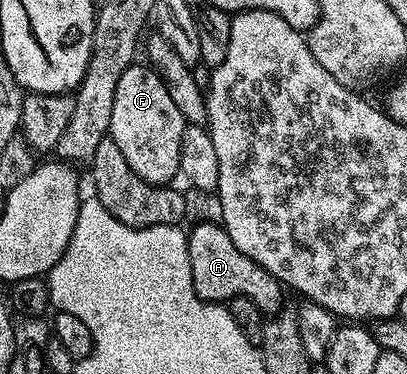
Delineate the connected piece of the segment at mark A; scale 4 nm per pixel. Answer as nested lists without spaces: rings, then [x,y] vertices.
[[[194,223],[191,228],[188,231],[186,244],[192,265],[192,285],[195,295],[205,299],[207,303],[220,304],[225,304],[238,295],[248,297],[248,301],[252,301],[256,305],[256,309],[260,309],[263,316],[266,317],[273,317],[283,310],[283,283],[276,277],[272,277],[272,273],[268,273],[268,269],[264,269],[259,263],[252,261],[252,257],[244,257],[244,253],[240,253],[240,249],[236,249],[236,245],[232,245],[232,237],[228,237],[225,227],[216,223]]]

